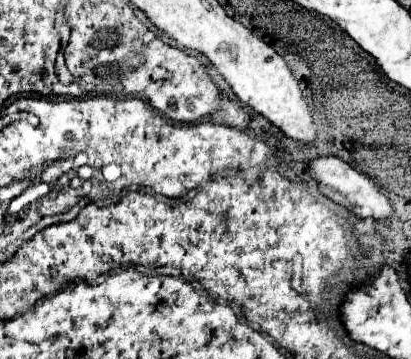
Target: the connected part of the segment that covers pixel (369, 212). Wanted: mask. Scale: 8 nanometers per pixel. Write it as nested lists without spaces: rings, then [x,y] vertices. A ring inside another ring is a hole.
[[[320,157],[320,159],[310,163],[308,171],[318,181],[322,195],[326,195],[328,199],[332,199],[338,205],[346,207],[354,215],[358,215],[358,217],[372,217],[376,221],[380,221],[380,219],[384,221],[384,219],[390,219],[394,215],[392,205],[386,203],[386,195],[374,185],[374,181],[368,179],[366,175],[358,173],[356,169],[352,169],[342,159],[338,159],[338,157]]]

